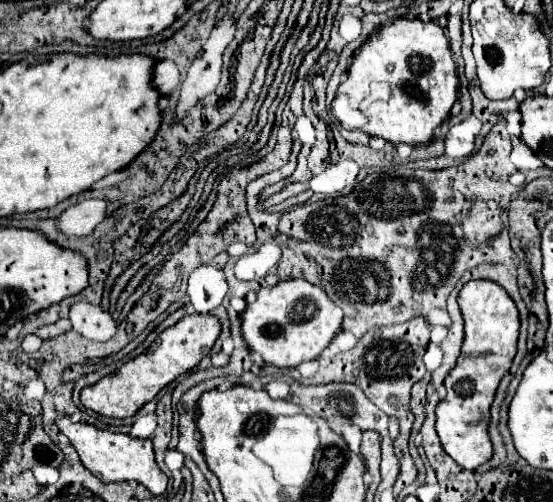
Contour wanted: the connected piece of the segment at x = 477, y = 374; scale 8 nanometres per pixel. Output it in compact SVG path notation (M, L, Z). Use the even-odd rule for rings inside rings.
M490 280L466 282L458 294L458 306L464 320L464 342L454 370L444 380L446 398L442 398L436 406L434 428L444 452L450 458L466 470L476 470L492 458L492 444L488 436L490 404L516 354L520 318L508 292Z

